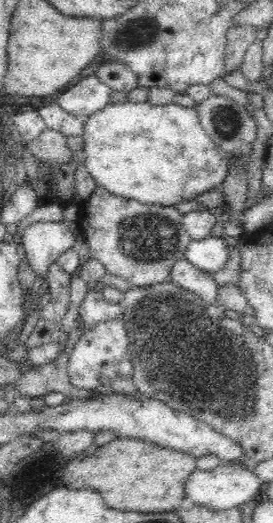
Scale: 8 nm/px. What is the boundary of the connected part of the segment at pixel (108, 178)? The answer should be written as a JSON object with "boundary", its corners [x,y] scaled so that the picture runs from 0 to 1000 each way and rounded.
{"boundary":[[[451,191],[447,197],[396,197],[374,210],[304,226],[300,250],[308,298],[304,317],[333,333],[333,338],[352,344],[348,352],[385,359],[403,371],[425,371],[462,380],[491,380],[527,390],[575,390],[593,394],[641,394],[648,388],[674,382],[714,380],[725,371],[747,371],[755,365],[791,361],[810,356],[813,346],[832,335],[839,304],[828,289],[788,279],[788,272],[755,256],[729,231],[729,222],[718,210],[703,205],[674,205],[648,197],[615,197],[604,201],[557,201],[542,193],[484,197],[469,191]]]}

